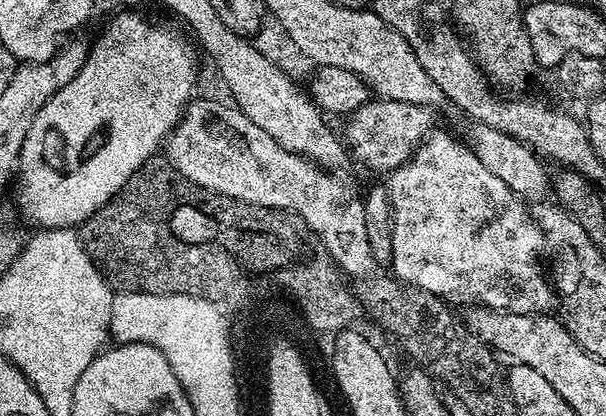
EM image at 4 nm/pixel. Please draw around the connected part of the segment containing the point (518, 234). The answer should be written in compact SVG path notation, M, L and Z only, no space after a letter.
M439 130L433 131L425 139L424 143L413 152L412 157L387 173L386 187L388 200L392 203L392 259L390 272L403 284L421 288L430 294L440 296L445 302L452 300L472 300L477 305L486 308L498 308L501 312L513 312L514 314L544 314L554 304L554 289L546 275L545 265L542 263L542 249L544 247L544 235L540 233L540 227L536 225L535 215L524 209L525 201L512 192L510 186L502 182L497 175L492 174L482 166L482 162L473 154L467 143L458 144L452 137Z

